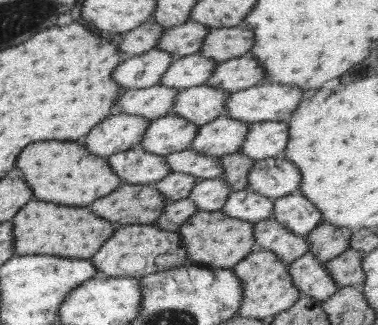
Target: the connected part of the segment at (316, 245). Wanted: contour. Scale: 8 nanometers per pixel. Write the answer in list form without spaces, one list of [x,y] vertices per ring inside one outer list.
[[[321,222],[304,237],[310,252],[319,262],[326,263],[348,248],[349,228]]]

